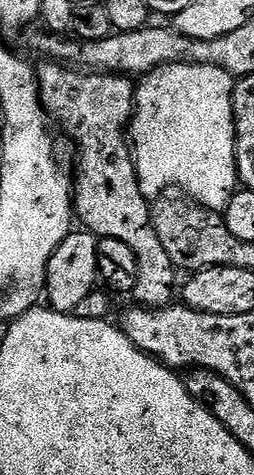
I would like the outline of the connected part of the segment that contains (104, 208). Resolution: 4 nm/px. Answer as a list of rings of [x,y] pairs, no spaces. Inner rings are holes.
[[[43,62],[43,65],[38,65],[37,75],[39,77],[39,97],[43,103],[43,108],[47,111],[48,117],[56,125],[63,127],[63,132],[69,139],[75,143],[75,148],[79,151],[79,157],[75,160],[75,168],[73,167],[73,212],[86,231],[98,238],[117,238],[117,242],[125,242],[125,246],[129,246],[129,250],[133,250],[133,254],[137,254],[137,266],[139,273],[137,274],[137,286],[133,293],[134,303],[144,308],[166,308],[172,303],[177,296],[177,280],[175,284],[175,275],[177,269],[169,258],[169,254],[165,252],[165,247],[161,244],[161,239],[157,236],[157,230],[154,229],[154,218],[152,216],[152,205],[145,198],[145,194],[141,194],[141,186],[137,178],[137,170],[135,169],[135,157],[133,155],[133,144],[129,139],[129,125],[131,118],[135,114],[135,90],[137,87],[136,81],[130,76],[121,76],[110,72],[92,72],[90,70],[80,70],[75,66],[68,66],[63,62]]]

